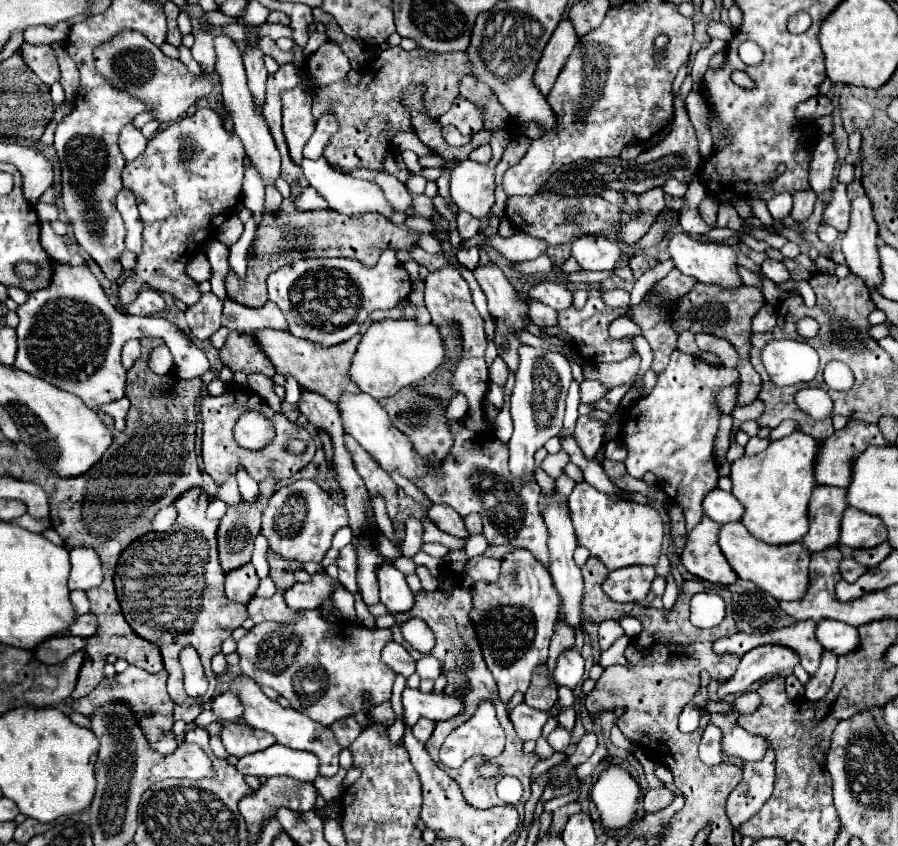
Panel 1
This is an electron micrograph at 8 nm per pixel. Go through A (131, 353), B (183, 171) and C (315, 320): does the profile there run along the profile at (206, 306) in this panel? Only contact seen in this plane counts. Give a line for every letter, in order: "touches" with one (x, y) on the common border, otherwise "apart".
A: apart
B: touches (196, 301)
C: apart

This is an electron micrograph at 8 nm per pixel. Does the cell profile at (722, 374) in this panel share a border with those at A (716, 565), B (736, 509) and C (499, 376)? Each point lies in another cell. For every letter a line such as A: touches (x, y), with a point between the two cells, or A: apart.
A: touches (696, 523)
B: touches (703, 499)
C: apart

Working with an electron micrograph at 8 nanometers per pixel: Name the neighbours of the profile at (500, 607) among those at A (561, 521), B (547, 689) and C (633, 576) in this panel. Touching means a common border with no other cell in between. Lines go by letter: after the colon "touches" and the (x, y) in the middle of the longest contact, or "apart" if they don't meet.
A: touches (557, 592)
B: touches (531, 675)
C: apart

